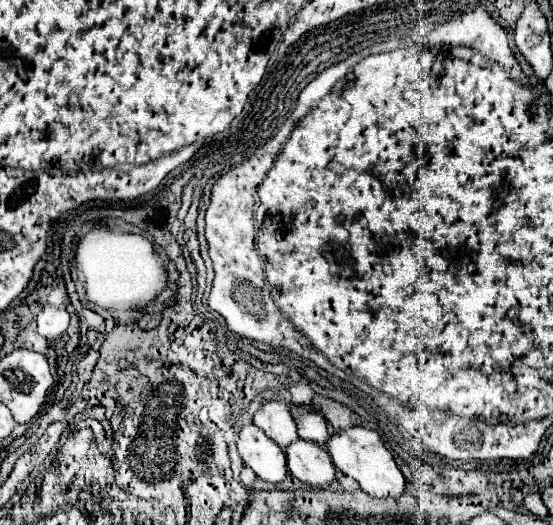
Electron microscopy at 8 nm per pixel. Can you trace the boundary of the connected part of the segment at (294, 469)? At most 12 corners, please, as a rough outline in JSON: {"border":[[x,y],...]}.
{"border":[[304,440],[286,448],[292,476],[322,490],[336,482],[330,456]]}

